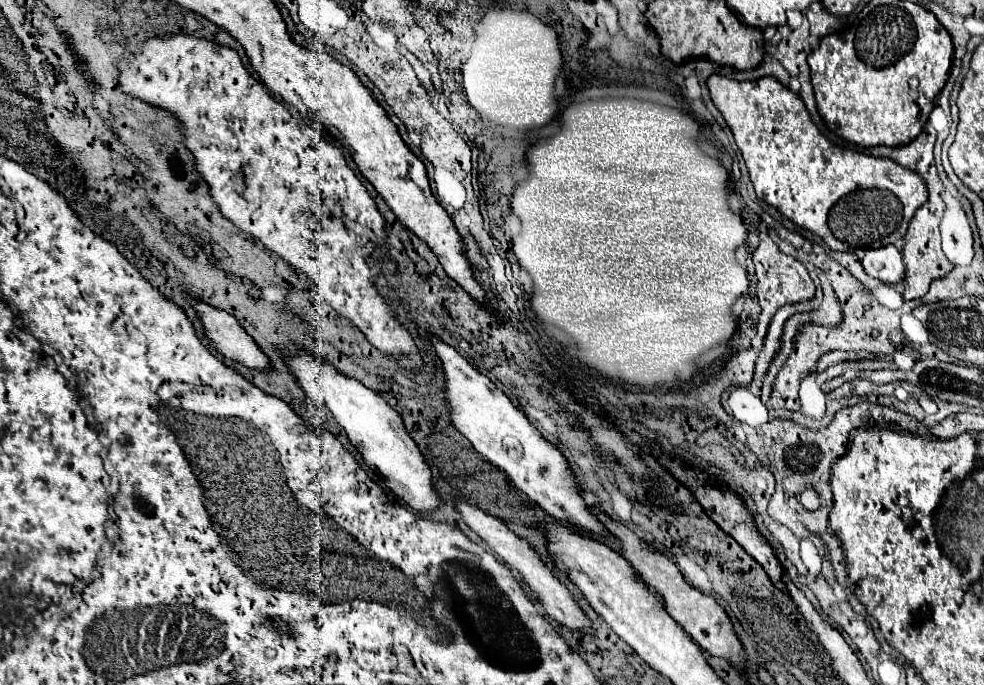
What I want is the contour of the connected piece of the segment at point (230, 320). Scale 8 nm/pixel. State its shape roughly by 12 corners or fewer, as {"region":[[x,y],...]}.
{"region":[[193,305],[207,337],[229,359],[267,369],[269,359],[235,317]]}

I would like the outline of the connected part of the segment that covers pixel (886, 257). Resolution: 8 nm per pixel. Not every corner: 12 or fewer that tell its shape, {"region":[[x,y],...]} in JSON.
{"region":[[895,245],[867,249],[861,265],[867,275],[899,283],[905,265]]}

